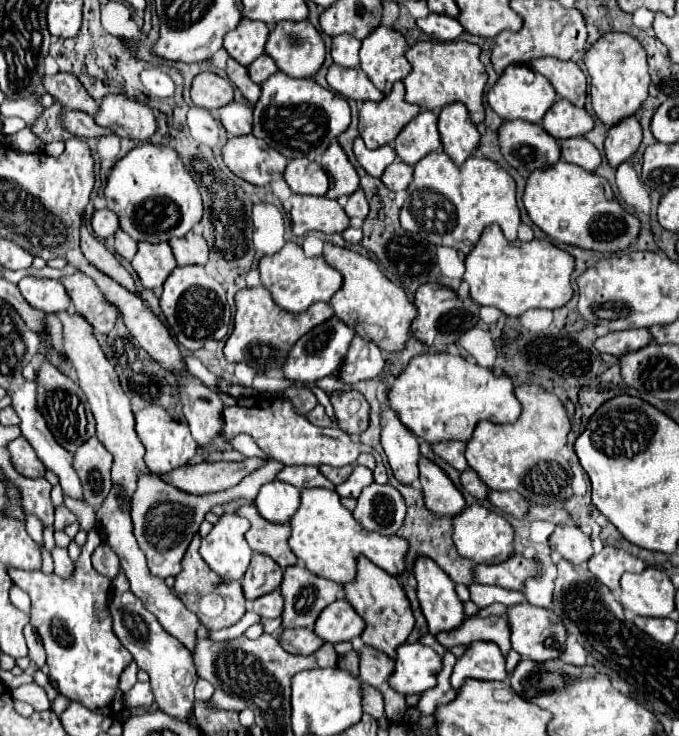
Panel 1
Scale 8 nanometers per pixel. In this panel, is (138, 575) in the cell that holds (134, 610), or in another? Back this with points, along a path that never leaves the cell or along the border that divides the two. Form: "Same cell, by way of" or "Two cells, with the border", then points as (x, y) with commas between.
Two cells, with the border (122, 571), (127, 575), (130, 582), (132, 595), (141, 599), (147, 610), (157, 617), (160, 625), (172, 637), (182, 642), (183, 646), (192, 653)

